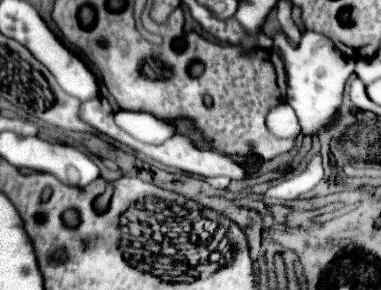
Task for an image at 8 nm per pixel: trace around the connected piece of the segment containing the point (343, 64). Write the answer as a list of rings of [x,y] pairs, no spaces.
[[[303,32],[301,42],[297,48],[293,48],[285,34],[279,34],[273,38],[273,50],[283,58],[285,62],[285,72],[287,72],[287,104],[293,106],[301,132],[307,136],[317,134],[329,120],[335,116],[341,96],[343,96],[343,86],[347,78],[353,74],[355,60],[343,56],[329,38],[317,32]]]

